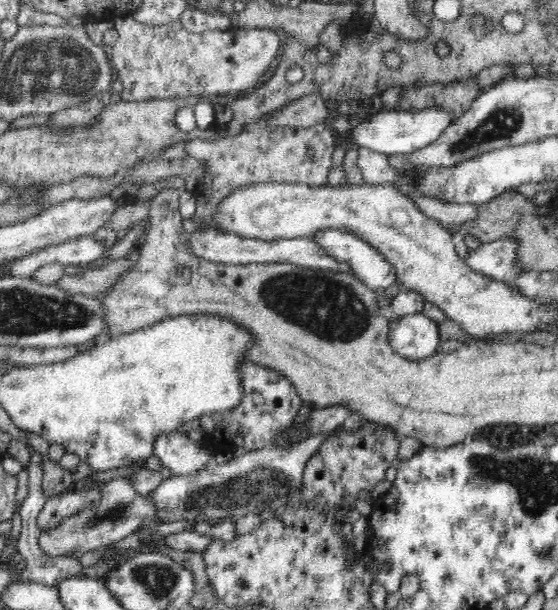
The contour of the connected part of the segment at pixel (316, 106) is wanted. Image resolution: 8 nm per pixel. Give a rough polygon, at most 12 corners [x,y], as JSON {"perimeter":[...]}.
{"perimeter":[[306,95],[274,113],[275,127],[308,128],[329,121],[326,98]]}

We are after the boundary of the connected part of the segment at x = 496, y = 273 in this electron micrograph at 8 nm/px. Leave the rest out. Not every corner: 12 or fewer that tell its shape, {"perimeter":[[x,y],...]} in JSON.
{"perimeter":[[516,238],[482,244],[465,259],[505,281],[516,271]]}

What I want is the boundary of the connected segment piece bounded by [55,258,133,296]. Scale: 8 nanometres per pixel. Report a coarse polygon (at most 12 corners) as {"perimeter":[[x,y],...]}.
{"perimeter":[[120,259],[59,279],[73,294],[104,294],[133,266]]}

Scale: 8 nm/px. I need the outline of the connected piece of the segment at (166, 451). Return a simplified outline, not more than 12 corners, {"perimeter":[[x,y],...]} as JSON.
{"perimeter":[[184,433],[158,436],[154,454],[173,475],[211,464],[210,448]]}

